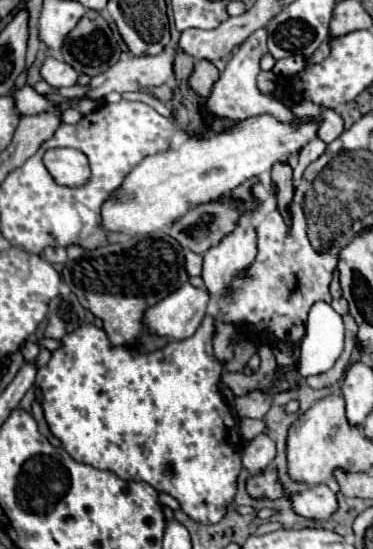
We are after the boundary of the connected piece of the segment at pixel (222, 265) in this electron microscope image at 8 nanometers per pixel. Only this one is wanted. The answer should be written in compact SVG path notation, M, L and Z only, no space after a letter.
M243 211L237 227L205 251L201 277L205 279L205 287L211 295L223 293L223 289L227 289L227 281L231 281L231 277L241 269L247 269L255 259L257 233L253 227L253 213L255 211Z

